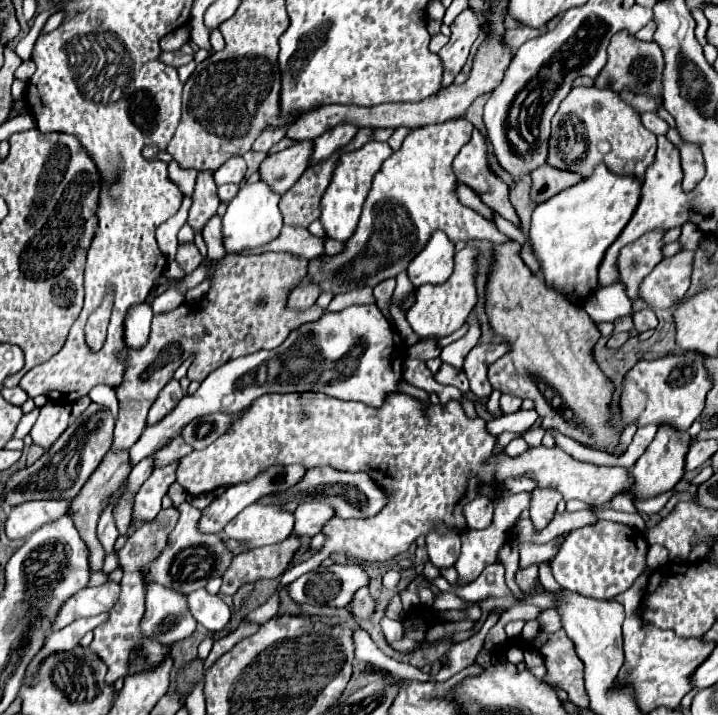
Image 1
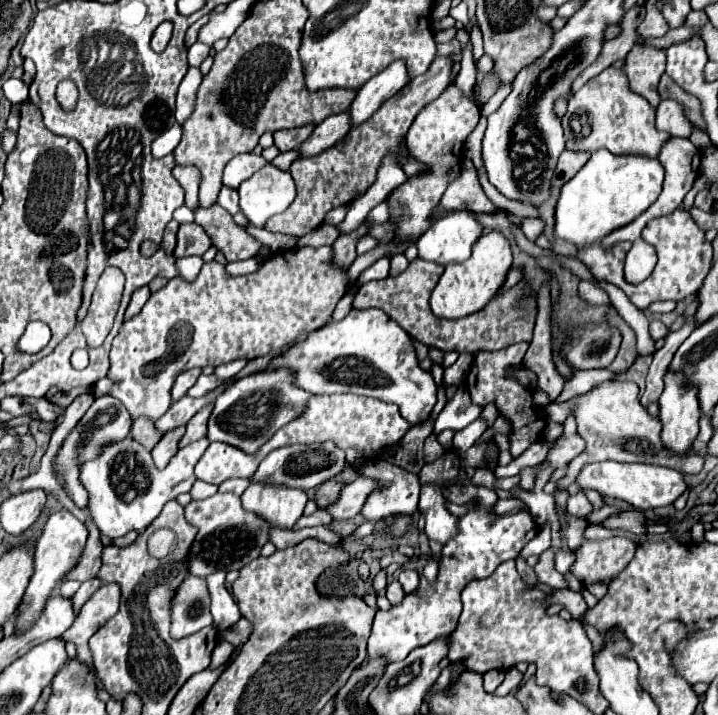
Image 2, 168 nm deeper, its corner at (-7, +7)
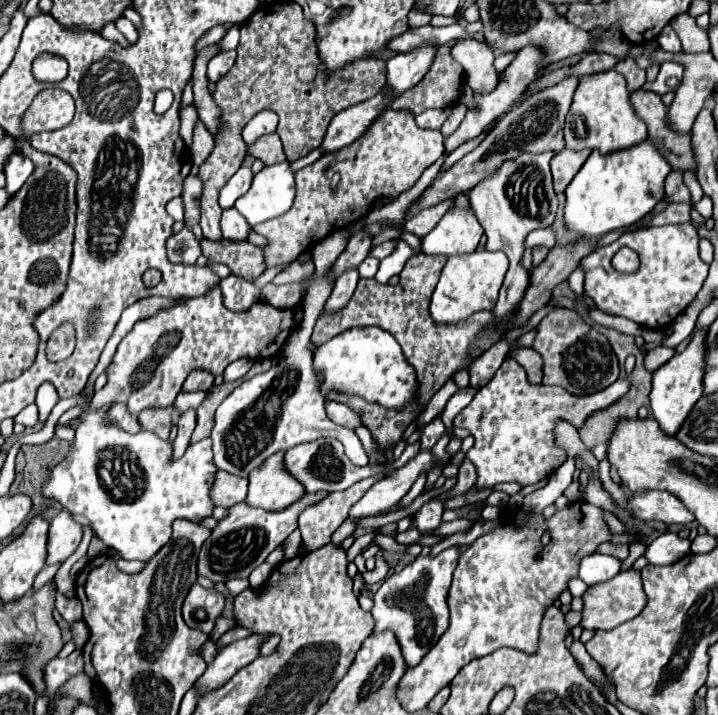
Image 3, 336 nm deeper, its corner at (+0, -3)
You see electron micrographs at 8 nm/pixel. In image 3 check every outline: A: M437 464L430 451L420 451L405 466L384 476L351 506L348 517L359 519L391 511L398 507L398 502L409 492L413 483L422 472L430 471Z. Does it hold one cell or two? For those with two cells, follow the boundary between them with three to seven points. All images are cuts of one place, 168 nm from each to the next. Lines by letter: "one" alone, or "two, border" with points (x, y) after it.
A: one

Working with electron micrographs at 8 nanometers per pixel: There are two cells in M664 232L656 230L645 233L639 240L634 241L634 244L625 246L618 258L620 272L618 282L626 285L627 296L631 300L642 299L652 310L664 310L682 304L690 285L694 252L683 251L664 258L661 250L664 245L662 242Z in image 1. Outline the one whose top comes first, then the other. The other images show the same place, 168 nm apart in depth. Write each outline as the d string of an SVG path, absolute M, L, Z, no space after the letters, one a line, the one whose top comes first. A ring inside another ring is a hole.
M664 230L645 233L634 244L629 244L620 251L618 258L619 279L626 285L629 299L638 298L638 286L642 279L646 277L653 267L664 259L662 255L662 238Z
M683 251L662 259L639 283L638 298L652 310L682 304L690 285L693 256L693 251Z

